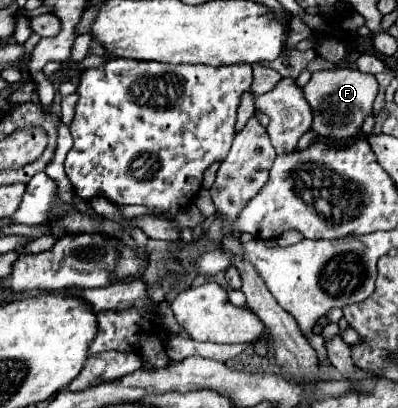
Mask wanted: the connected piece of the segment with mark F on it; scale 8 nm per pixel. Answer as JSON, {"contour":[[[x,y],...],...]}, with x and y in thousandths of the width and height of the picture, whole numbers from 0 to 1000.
{"contour":[[[832,167],[786,176],[781,196],[761,211],[761,230],[786,270],[781,324],[791,324],[796,338],[837,353],[872,353],[907,324],[912,294],[937,275],[947,225],[952,211],[937,181],[917,181],[882,167]]]}

